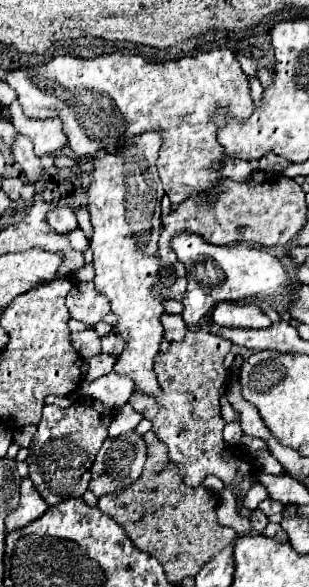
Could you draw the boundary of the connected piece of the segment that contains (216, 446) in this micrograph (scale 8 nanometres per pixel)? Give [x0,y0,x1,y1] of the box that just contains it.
[128,330,256,494]

